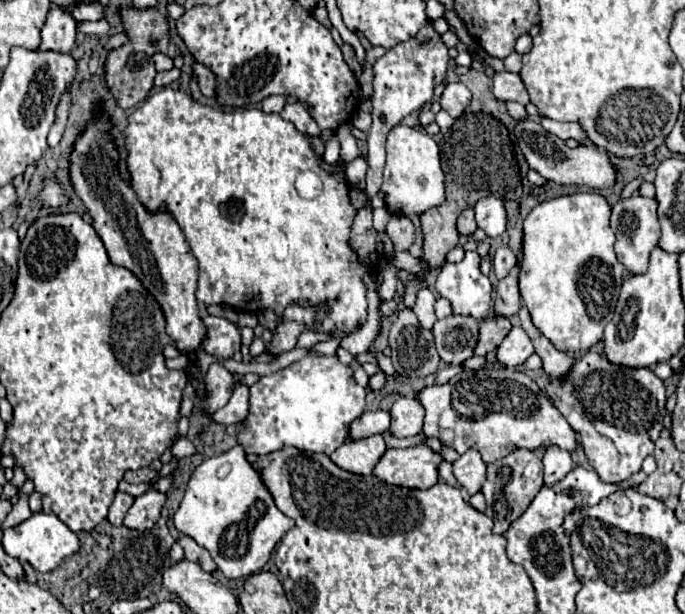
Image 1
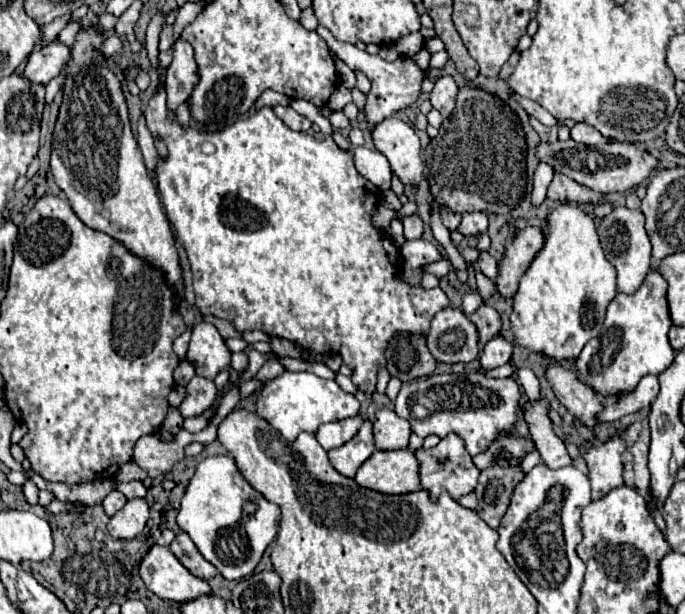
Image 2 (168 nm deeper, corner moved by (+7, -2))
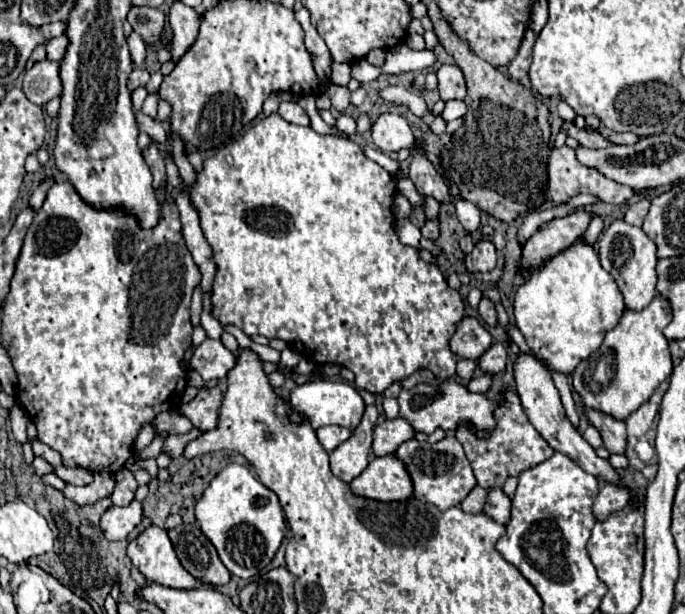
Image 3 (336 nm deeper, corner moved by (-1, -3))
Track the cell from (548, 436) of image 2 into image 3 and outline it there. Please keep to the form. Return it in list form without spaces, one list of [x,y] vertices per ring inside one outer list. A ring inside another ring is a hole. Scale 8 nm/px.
[[[520,354],[514,360],[514,378],[516,378],[516,390],[518,390],[518,396],[520,396],[524,414],[528,416],[530,424],[542,434],[542,438],[550,444],[550,448],[554,452],[560,452],[560,454],[570,456],[584,472],[588,472],[588,474],[592,474],[596,478],[602,478],[606,482],[620,482],[620,476],[610,466],[610,462],[604,460],[604,458],[600,458],[600,456],[596,456],[594,448],[568,422],[568,418],[564,414],[564,408],[562,408],[562,402],[560,402],[560,396],[558,396],[558,390],[556,390],[556,386],[552,382],[552,376],[542,366],[540,360],[536,360],[530,354]]]

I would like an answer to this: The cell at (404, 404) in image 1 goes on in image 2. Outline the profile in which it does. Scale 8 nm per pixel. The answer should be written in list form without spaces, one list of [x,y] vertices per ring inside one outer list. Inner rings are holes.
[[[384,407],[376,413],[374,421],[374,445],[382,451],[406,449],[410,437],[410,423],[394,413],[394,409]]]

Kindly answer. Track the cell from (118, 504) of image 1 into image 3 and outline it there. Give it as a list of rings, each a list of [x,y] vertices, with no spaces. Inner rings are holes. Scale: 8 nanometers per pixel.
[[[128,468],[120,470],[120,474],[114,474],[114,478],[116,478],[116,486],[114,486],[114,492],[110,498],[112,498],[114,506],[128,506],[134,500],[134,492],[136,492],[138,484]]]

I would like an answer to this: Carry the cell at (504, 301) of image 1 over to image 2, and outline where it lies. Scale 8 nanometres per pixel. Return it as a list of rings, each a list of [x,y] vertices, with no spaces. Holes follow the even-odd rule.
[[[526,227],[516,233],[506,255],[500,263],[500,273],[496,277],[496,287],[502,297],[512,297],[518,289],[520,277],[526,273],[532,257],[544,247],[544,229],[542,227]]]

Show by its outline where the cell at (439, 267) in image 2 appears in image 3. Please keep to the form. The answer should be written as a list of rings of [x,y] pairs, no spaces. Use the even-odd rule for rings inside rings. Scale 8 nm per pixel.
[[[478,242],[474,250],[466,256],[464,264],[468,272],[490,272],[496,268],[496,248],[492,242]]]

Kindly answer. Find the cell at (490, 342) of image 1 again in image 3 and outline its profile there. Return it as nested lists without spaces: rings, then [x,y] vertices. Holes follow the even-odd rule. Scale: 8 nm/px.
[[[482,298],[480,300],[480,306],[478,306],[478,312],[480,312],[480,318],[488,324],[488,326],[498,326],[498,320],[496,320],[496,310],[494,310],[494,304],[488,300],[488,298]]]

